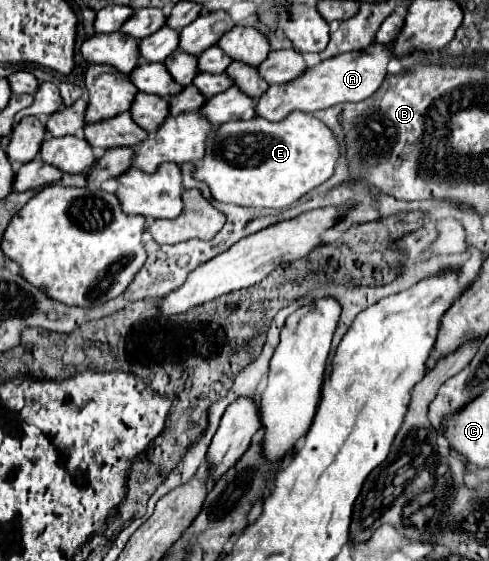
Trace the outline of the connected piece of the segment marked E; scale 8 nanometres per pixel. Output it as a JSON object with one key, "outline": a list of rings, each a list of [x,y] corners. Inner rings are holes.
{"outline":[[[291,112],[281,122],[263,118],[221,124],[207,140],[207,156],[195,164],[195,178],[211,188],[217,202],[255,208],[287,208],[327,182],[339,160],[339,142],[331,128],[305,112]]]}

